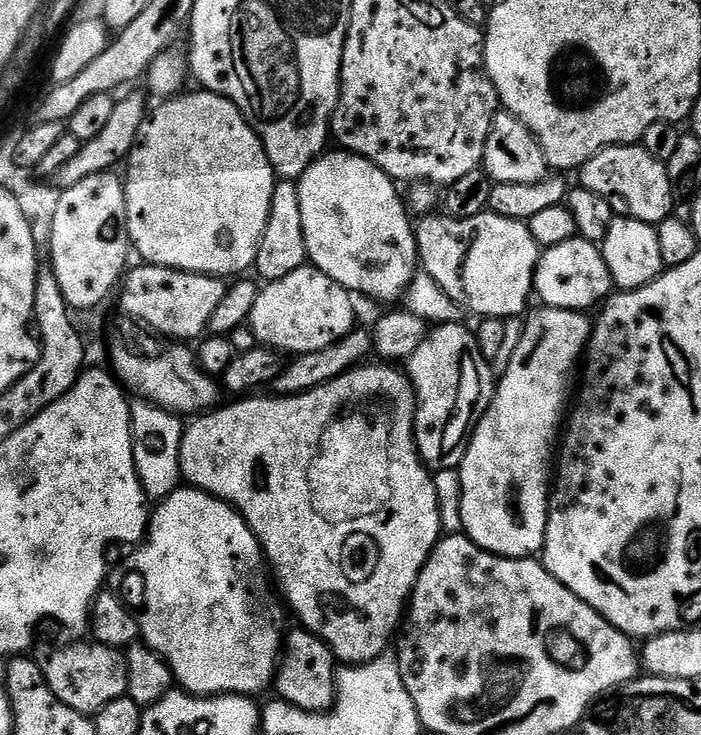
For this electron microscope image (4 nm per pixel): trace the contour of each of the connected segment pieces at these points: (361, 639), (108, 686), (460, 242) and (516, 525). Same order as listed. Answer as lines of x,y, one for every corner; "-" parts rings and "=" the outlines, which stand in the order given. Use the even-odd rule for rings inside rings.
368,362
297,396
256,394
251,398
240,398
232,402
236,404
225,403
215,410
197,415
185,427
180,447
180,471
183,479
191,487
201,488
231,504
239,512
240,517
258,538
287,607
296,611
297,618
304,623
301,625
307,631
328,643
332,655
344,666
366,664
389,651
388,643
391,640
393,643
401,627
408,601
411,600
412,591
418,582
418,574
426,566
434,546
442,539
433,473
421,460
420,451
416,449
416,392
413,391
412,382
407,375
396,368
399,367
388,362
=
95,642
87,643
56,648
44,657
39,657
38,663
56,697
66,702
70,710
78,710
82,715
92,718
104,706
114,702
114,698
128,695
128,667
126,655
121,649
=
490,210
466,220
456,220
447,214
436,215
429,214
415,225
416,255
422,271
430,274
430,278
434,278
434,282
438,282
438,286
442,286
442,290
446,290
446,294
450,294
452,301
465,313
473,312
476,318
523,317
528,299
531,301
534,296
532,283
542,251
534,242
527,223
502,218
=
541,307
532,317
523,321
524,333
516,349
507,357
504,377
499,377
496,393
486,414
476,421
472,441
458,469
462,478
462,522
464,532
480,548
495,556
532,558
544,547
548,521
549,484
554,476
554,453
566,416
564,403
569,403
568,383
572,371
577,371
588,347
593,321
582,312
567,312
557,308

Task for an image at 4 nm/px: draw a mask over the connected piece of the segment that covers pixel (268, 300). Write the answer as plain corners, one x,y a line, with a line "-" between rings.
305,266
286,274
286,278
267,281
260,288
258,302
250,314
248,324
257,345
270,348
293,357
305,356
314,350
322,350
357,327
356,304
353,293
349,292
334,278
322,274
322,270

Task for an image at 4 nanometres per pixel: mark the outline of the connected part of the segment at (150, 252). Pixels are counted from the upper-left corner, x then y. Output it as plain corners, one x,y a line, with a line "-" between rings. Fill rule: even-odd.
195,90
189,96
177,95
168,98
156,113
149,115
140,130
140,139
128,155
126,167
128,176
123,177
124,193
126,194
126,222
128,223
128,238
131,247
141,257
141,261
157,264
163,268
177,268
183,272
201,272
207,276
218,276
221,278
239,277
241,274
253,267
258,254
258,246
262,242
262,234
266,230
266,222
270,218
270,202
274,198
274,186
278,182
276,172
270,166
270,158
258,138
258,134
246,122
244,115
224,96
219,96
207,90

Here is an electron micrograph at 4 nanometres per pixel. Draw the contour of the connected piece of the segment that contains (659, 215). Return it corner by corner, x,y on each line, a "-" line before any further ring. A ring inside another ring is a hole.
615,144
613,148
603,148
594,158
590,158
579,169
579,183
586,190
594,190
594,194
602,194
606,202
616,212
617,216
629,216
638,222
646,222
650,225
661,224
667,216
674,212
674,189
668,177
668,165
658,162
651,154
646,154
646,150
639,144

